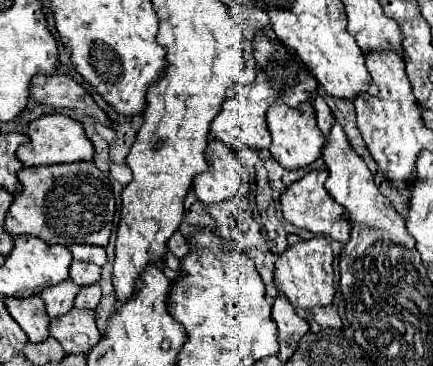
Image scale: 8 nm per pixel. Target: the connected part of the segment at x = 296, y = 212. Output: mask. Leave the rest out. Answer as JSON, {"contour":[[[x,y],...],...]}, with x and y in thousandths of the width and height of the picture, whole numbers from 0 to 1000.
{"contour":[[[721,462],[697,489],[665,505],[661,522],[647,533],[651,587],[679,620],[711,626],[711,631],[721,631],[730,642],[748,642],[748,648],[762,648],[771,658],[799,664],[808,653],[808,609],[799,604],[790,566],[781,566],[781,555],[771,555],[771,544],[762,544],[758,522],[748,516],[753,484],[758,484],[753,462]]]}

